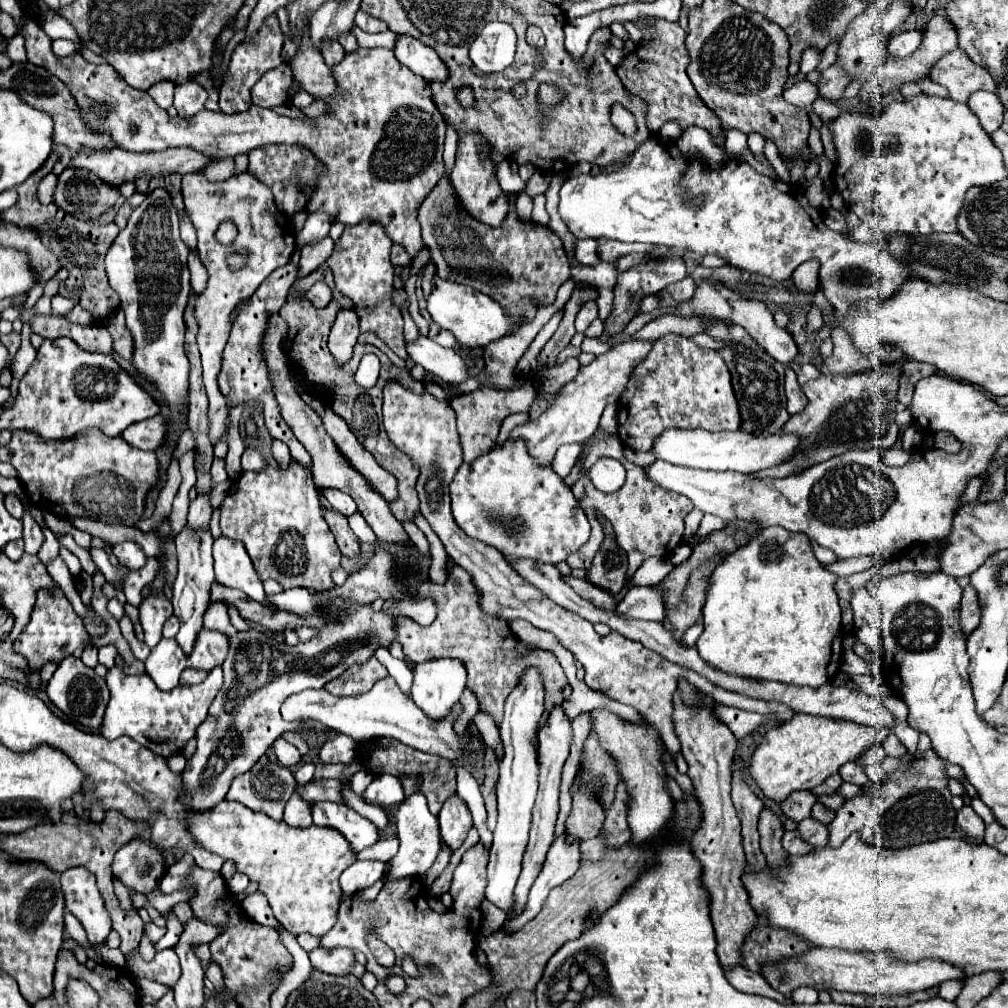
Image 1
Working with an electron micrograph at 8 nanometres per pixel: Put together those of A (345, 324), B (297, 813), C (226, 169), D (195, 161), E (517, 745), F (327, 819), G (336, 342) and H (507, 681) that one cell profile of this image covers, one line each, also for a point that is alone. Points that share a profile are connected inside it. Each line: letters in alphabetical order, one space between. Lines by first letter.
A G
B
C
D
E
F
H

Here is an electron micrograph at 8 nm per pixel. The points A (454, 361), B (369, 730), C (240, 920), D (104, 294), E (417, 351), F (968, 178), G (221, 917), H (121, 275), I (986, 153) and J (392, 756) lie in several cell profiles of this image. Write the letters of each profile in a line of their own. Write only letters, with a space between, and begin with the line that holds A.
A E
B
C G
D
F I
H
J

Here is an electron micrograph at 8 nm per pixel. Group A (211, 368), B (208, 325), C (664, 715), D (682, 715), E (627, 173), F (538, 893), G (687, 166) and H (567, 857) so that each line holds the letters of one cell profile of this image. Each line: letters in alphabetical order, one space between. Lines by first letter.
A B
C
D
E G
F H

